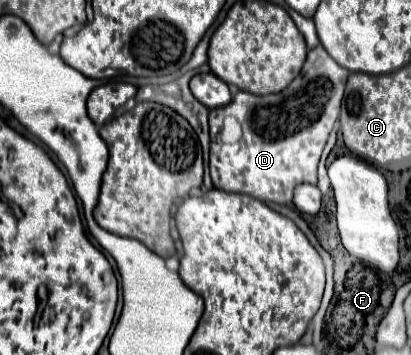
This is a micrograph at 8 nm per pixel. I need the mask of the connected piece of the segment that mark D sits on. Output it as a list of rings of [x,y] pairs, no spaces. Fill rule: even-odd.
[[[323,46],[309,50],[307,60],[303,64],[301,74],[285,88],[285,94],[267,94],[257,96],[249,92],[237,92],[227,106],[209,110],[209,130],[211,130],[211,180],[215,188],[225,192],[249,194],[263,202],[277,202],[277,204],[291,204],[293,188],[297,184],[309,182],[317,184],[317,164],[325,142],[333,130],[335,120],[339,118],[339,108],[343,100],[343,90],[347,82],[349,70],[341,68]],[[225,116],[235,116],[243,126],[243,138],[237,144],[223,144],[219,140],[219,132],[223,126]]]

